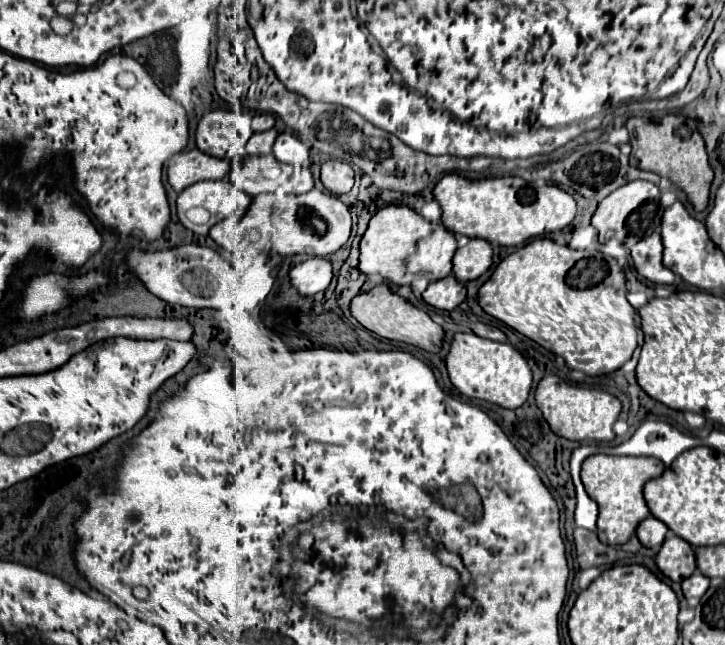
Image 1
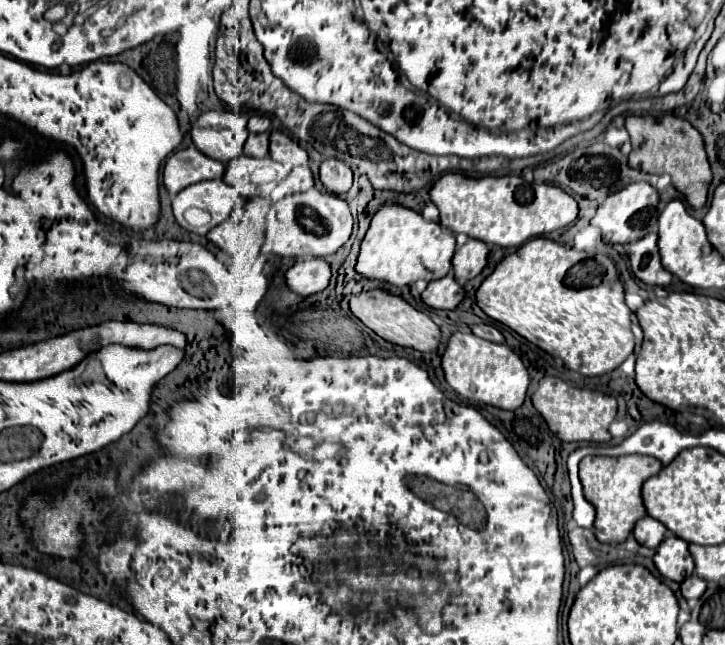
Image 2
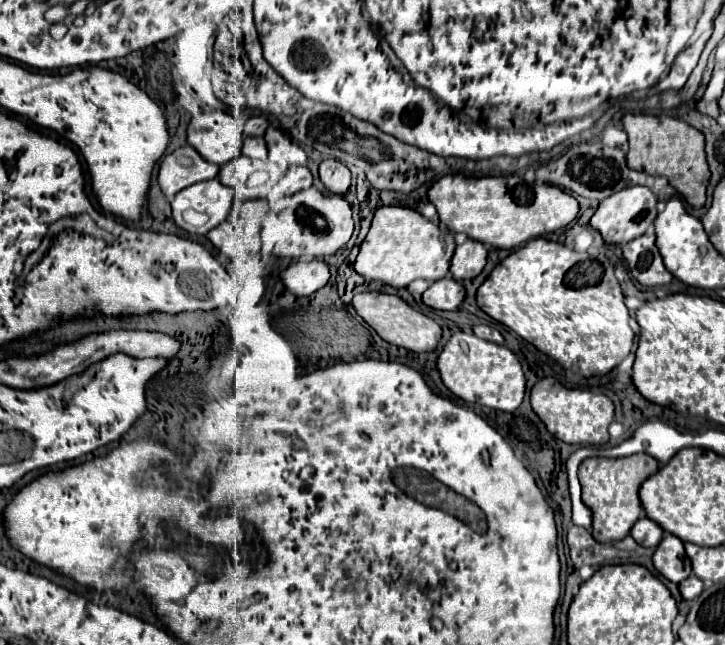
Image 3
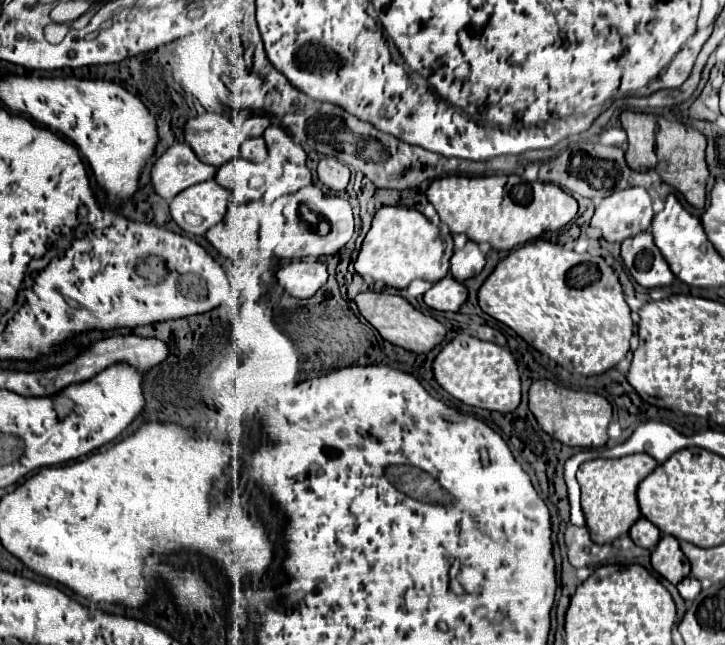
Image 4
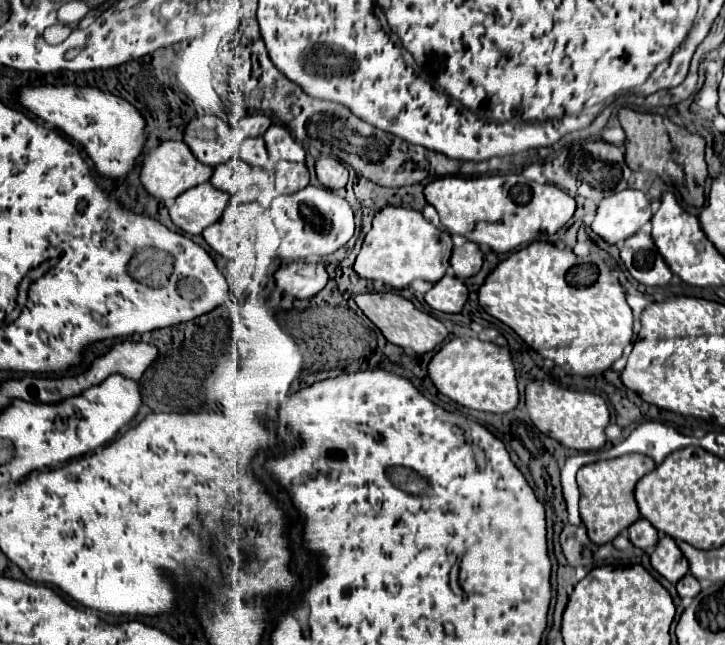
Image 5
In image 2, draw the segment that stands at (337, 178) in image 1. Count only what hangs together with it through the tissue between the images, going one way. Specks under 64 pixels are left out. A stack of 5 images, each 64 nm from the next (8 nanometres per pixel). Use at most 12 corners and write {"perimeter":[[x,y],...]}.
{"perimeter":[[330,158],[320,166],[328,192],[344,194],[352,186],[352,170]]}

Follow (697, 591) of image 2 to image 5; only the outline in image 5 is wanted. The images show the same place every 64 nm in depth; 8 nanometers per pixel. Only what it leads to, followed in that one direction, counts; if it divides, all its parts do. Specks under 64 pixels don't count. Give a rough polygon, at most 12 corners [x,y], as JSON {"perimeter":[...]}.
{"perimeter":[[686,574],[676,590],[680,598],[694,598],[700,592],[700,582]]}

